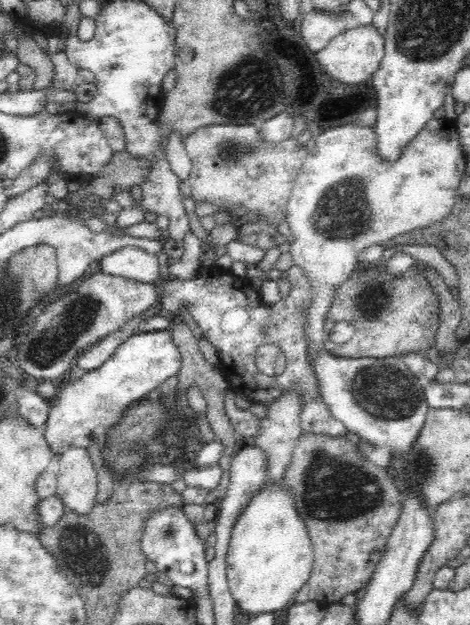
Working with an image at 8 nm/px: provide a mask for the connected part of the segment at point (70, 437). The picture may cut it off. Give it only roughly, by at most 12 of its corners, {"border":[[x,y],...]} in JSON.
{"border":[[169,329],[120,342],[67,386],[44,436],[54,456],[103,435],[177,375]]}

